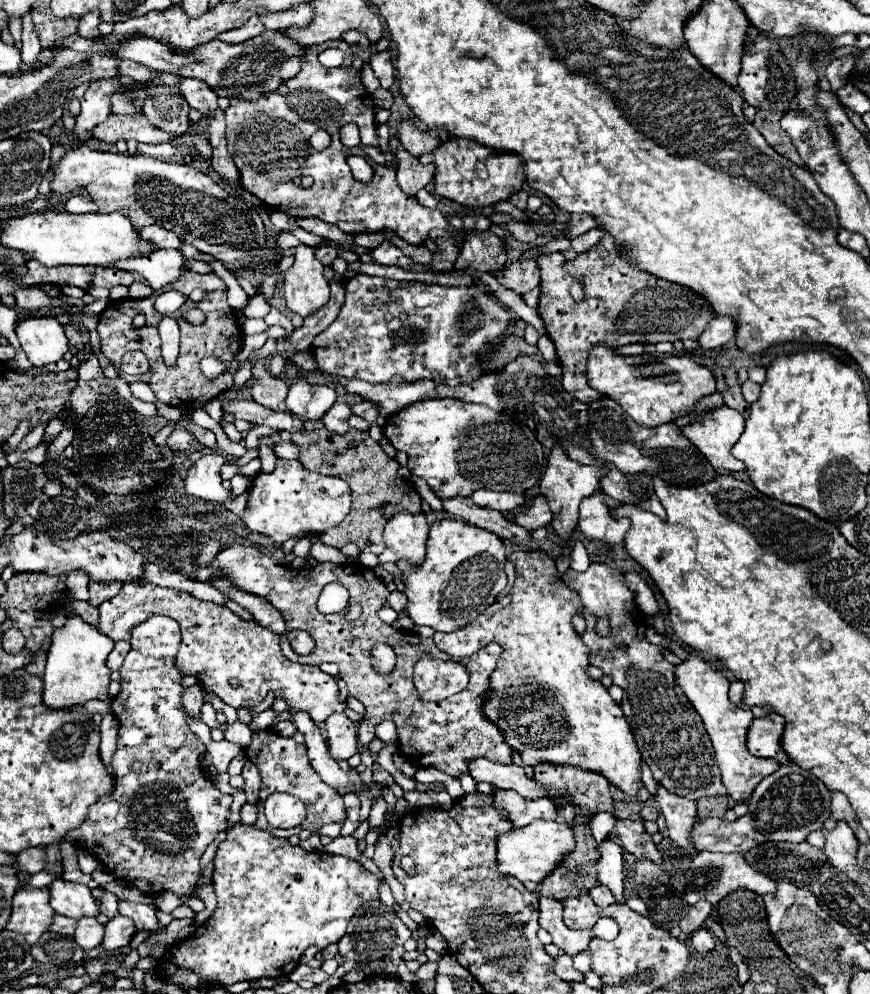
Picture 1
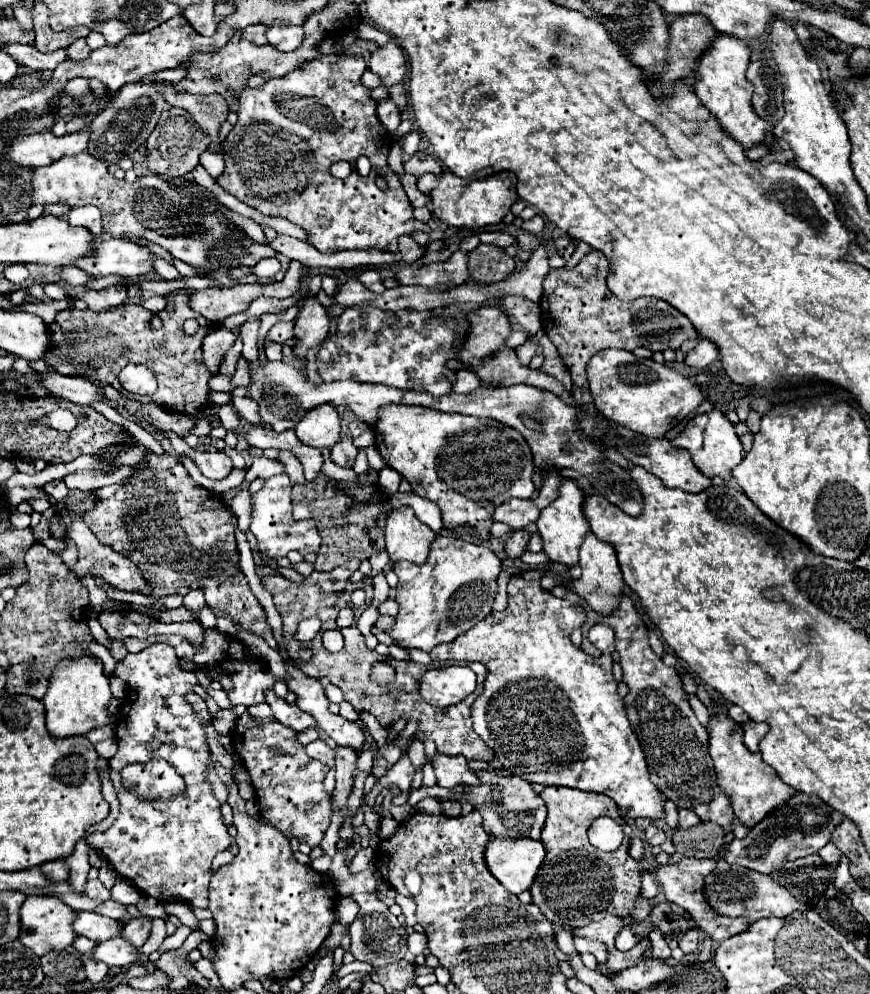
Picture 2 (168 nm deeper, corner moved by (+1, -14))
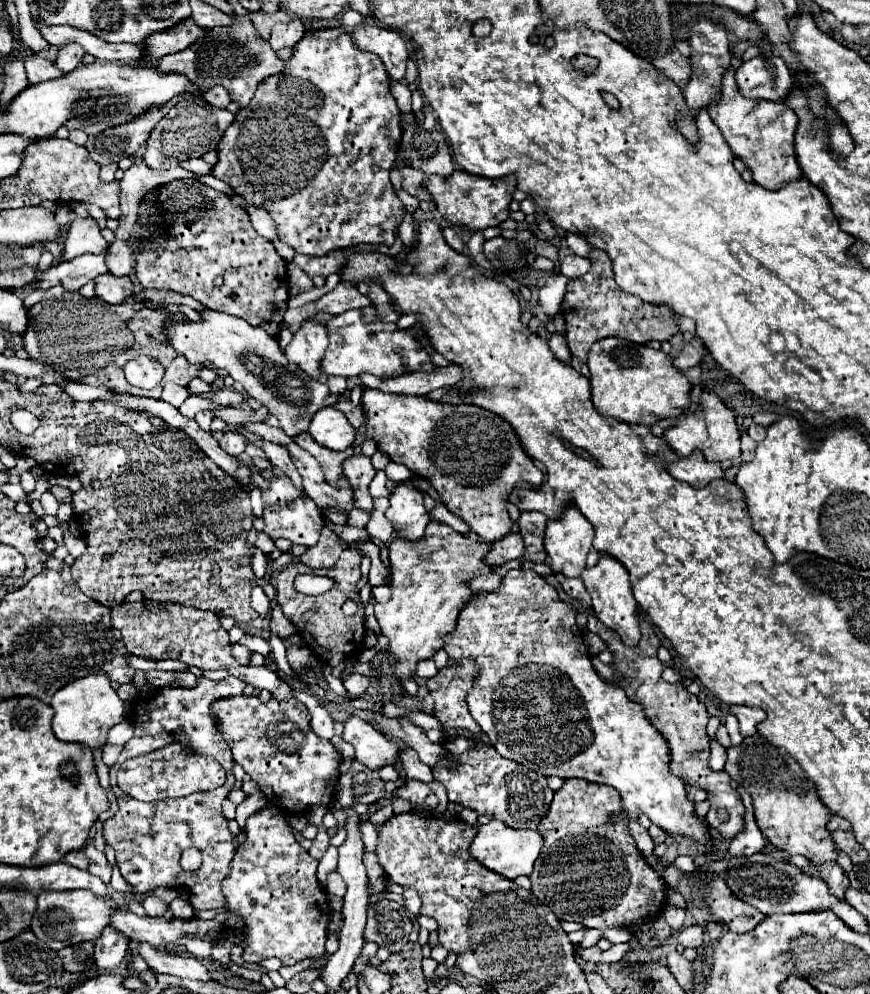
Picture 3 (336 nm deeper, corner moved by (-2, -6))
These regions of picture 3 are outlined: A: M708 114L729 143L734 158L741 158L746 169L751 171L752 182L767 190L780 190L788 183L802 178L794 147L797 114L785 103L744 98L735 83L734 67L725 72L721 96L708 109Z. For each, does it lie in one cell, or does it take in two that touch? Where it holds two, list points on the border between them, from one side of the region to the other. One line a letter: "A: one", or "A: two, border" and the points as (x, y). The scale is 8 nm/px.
A: one

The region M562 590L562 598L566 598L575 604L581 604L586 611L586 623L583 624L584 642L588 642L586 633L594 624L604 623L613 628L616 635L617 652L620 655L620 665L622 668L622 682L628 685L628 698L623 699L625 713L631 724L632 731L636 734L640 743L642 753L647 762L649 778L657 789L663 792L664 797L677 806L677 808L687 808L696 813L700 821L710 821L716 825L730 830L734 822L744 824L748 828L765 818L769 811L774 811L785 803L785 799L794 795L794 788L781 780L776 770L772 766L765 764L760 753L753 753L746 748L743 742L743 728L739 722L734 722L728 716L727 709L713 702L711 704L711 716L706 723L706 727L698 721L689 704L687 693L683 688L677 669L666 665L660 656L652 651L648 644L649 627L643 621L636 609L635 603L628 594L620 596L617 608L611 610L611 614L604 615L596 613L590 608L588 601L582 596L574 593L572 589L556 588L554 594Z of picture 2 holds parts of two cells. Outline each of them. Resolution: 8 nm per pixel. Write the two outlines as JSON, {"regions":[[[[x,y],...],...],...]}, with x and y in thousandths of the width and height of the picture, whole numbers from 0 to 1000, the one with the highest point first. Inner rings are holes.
{"regions":[[[[639,592],[637,598],[641,594],[646,594],[646,602],[649,604],[671,611],[675,620],[669,633],[671,646],[676,646],[674,637],[683,628],[694,627],[707,636],[708,654],[713,659],[711,667],[717,679],[715,686],[722,689],[724,695],[722,702],[716,703],[718,717],[736,747],[747,785],[779,814],[795,815],[805,826],[816,826],[839,835],[846,827],[845,819],[837,801],[825,790],[821,766],[815,757],[813,732],[798,719],[778,673],[766,669],[749,655],[745,648],[746,631],[733,617],[726,602],[716,597],[709,612],[702,614],[702,618],[694,619],[680,614],[676,605],[657,593]]],[[[820,706],[817,720],[811,727],[815,738],[815,757],[821,766],[825,790],[837,801],[846,827],[860,833],[879,823],[884,816],[890,816],[902,808],[902,804],[913,800],[913,793],[898,785],[887,771],[879,769],[874,758],[866,758],[854,746],[854,732],[837,720],[836,713]]]]}

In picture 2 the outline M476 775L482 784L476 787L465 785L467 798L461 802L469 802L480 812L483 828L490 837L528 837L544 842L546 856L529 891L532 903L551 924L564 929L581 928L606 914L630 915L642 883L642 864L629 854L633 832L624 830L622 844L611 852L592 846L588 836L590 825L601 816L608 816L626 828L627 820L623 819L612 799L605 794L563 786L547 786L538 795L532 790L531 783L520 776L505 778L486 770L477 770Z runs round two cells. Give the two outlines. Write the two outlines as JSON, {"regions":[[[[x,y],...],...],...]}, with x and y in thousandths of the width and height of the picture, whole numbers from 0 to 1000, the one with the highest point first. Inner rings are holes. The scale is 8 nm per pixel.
{"regions":[[[[548,775],[547,780],[553,784],[552,791],[536,792],[537,803],[531,809],[539,807],[549,815],[555,823],[555,833],[567,843],[613,843],[622,844],[622,838],[628,828],[629,814],[626,807],[610,793],[610,788],[598,781],[589,780],[583,783],[567,776]]],[[[629,791],[620,801],[629,814],[622,838],[628,861],[608,895],[611,908],[633,930],[648,935],[668,934],[697,920],[708,923],[724,921],[738,888],[738,869],[723,859],[728,837],[717,835],[715,849],[702,857],[680,851],[676,841],[678,830],[691,821],[699,821],[720,833],[721,825],[716,824],[710,810],[695,799],[647,791]]]]}

